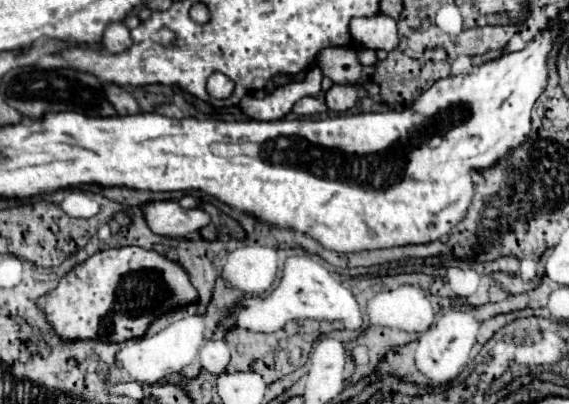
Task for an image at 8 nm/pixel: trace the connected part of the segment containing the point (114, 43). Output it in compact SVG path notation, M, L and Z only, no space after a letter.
M109 24L105 28L105 34L103 34L103 48L109 52L109 54L117 54L117 52L123 52L131 46L131 36L129 36L129 28L125 24Z

